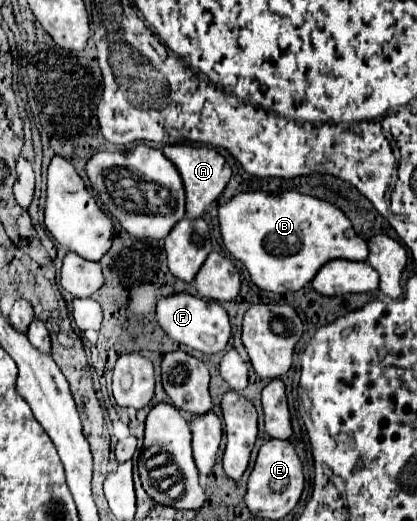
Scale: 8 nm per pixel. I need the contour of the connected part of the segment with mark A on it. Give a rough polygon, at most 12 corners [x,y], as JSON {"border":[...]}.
{"border":[[165,145],[197,219],[221,195],[231,167],[211,147]]}

